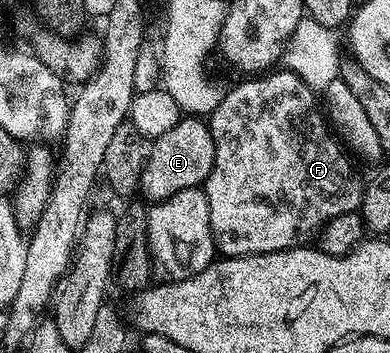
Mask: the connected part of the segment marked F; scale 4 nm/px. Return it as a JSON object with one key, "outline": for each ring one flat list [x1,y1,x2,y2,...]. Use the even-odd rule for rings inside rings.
{"outline":[[272,70,267,74,257,75,255,78,241,79,244,81,237,88,232,88,229,92,225,91,221,95,220,104,210,114,210,127,216,149,214,150,214,166,202,187,206,194,206,202,210,202,212,241,216,244,217,253,224,258,229,256,257,256,263,252,277,252,287,248,303,248,311,245,317,239,318,233,324,225,334,218,338,218,338,214,357,211,363,202,366,180,356,173,356,168,352,165,353,157,345,151,341,141,334,135,333,129,326,123,326,116,321,105,320,108,316,105,317,93,313,92,310,86,306,86,306,82,302,82,302,78,295,72,291,70,276,71]]}

